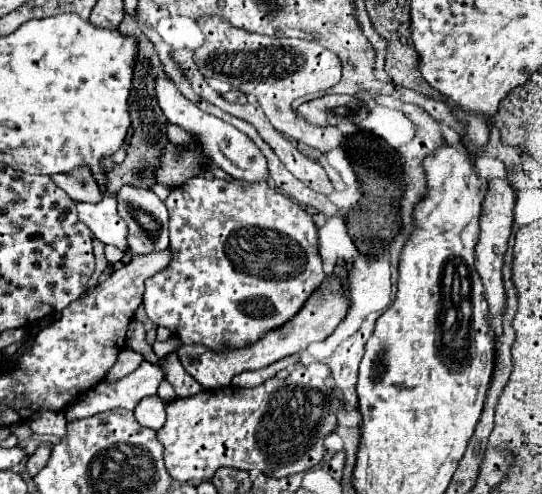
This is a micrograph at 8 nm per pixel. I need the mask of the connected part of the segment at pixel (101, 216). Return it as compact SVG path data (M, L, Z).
M104 196L96 204L78 202L76 210L78 210L78 218L92 230L92 234L100 242L114 244L124 254L132 256L130 246L128 246L128 226L116 212L116 198L114 196Z

